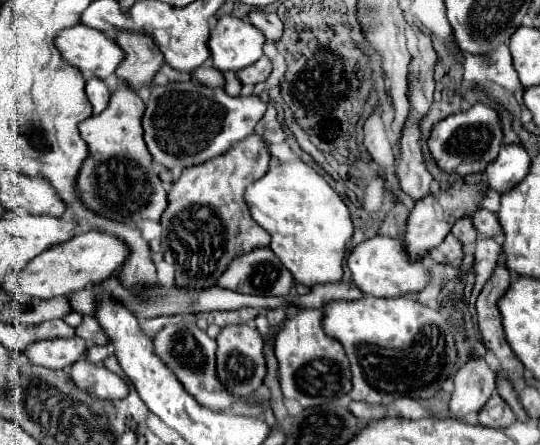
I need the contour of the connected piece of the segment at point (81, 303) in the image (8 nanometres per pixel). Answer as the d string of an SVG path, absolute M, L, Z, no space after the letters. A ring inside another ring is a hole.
M93 287L93 289L81 289L81 291L73 291L67 295L69 305L73 311L83 313L83 315L93 315L95 313L95 301L93 297L99 293L101 289Z

